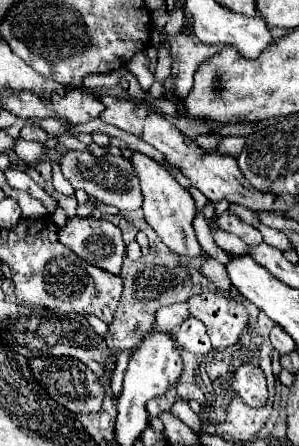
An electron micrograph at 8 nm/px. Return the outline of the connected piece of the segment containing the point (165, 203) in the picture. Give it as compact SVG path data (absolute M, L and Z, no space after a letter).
M133 152L131 162L135 164L135 172L143 184L143 212L145 212L147 224L157 232L163 244L169 246L173 252L193 260L201 258L201 246L197 242L197 236L191 224L195 218L195 200L191 198L191 194L185 188L181 188L177 180L153 158Z

